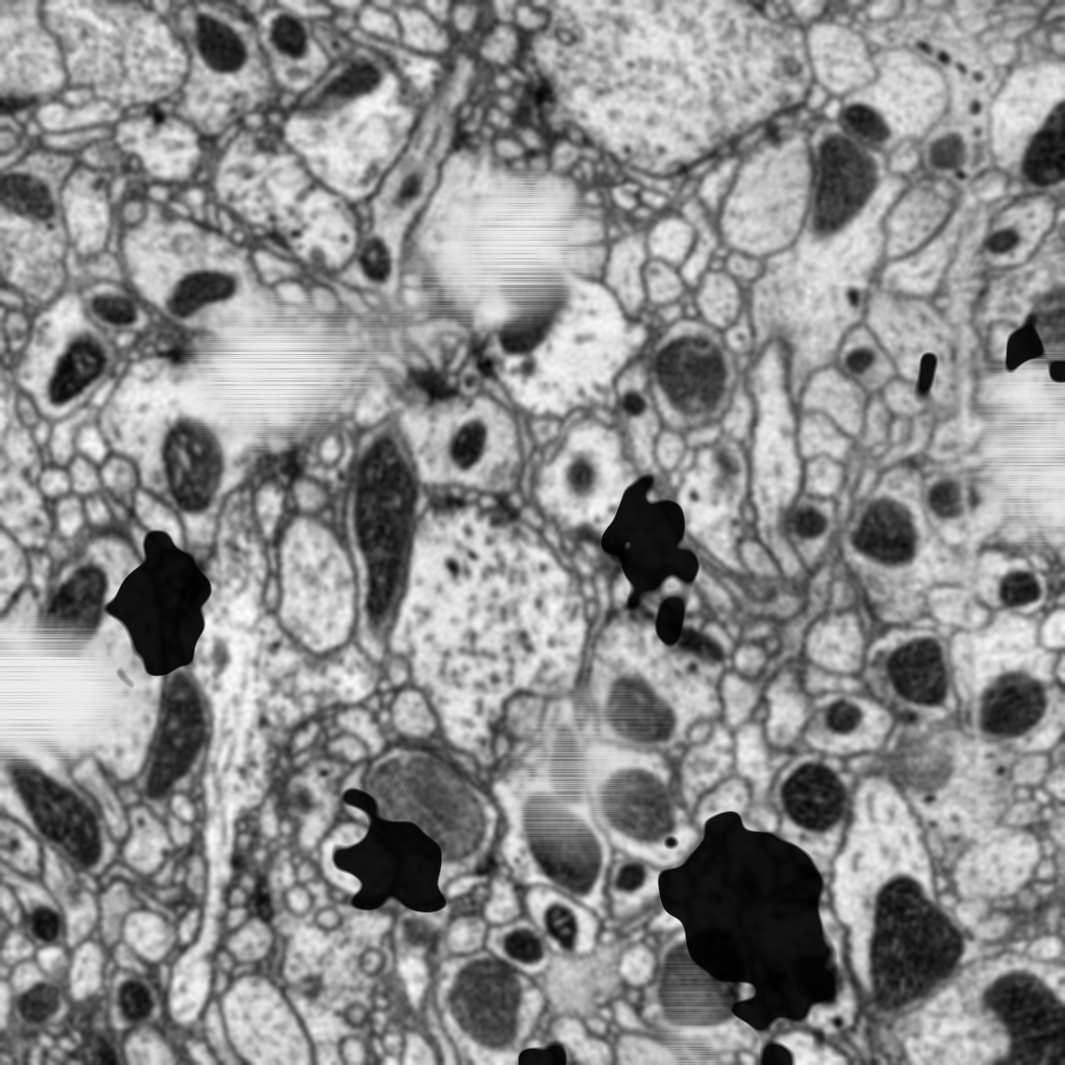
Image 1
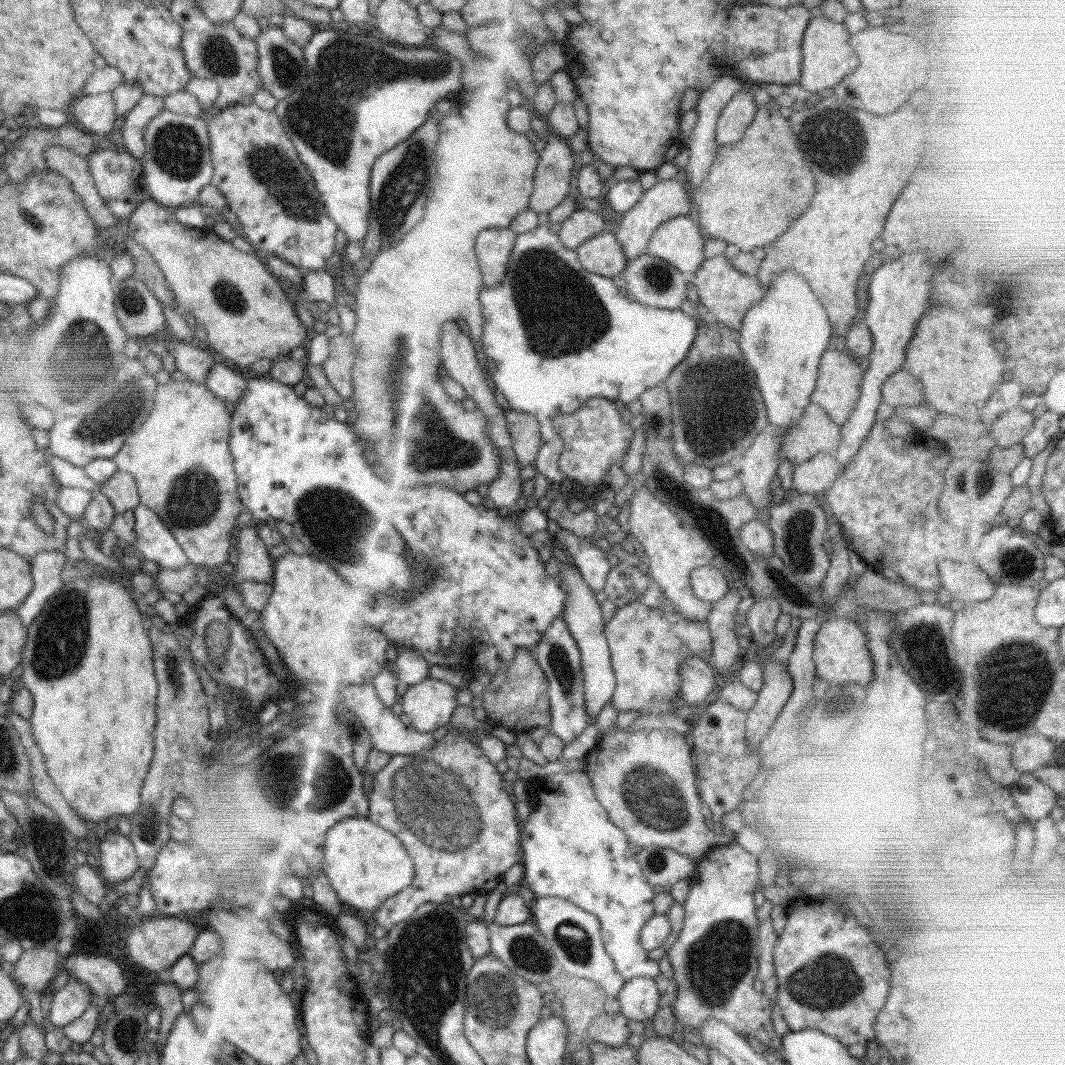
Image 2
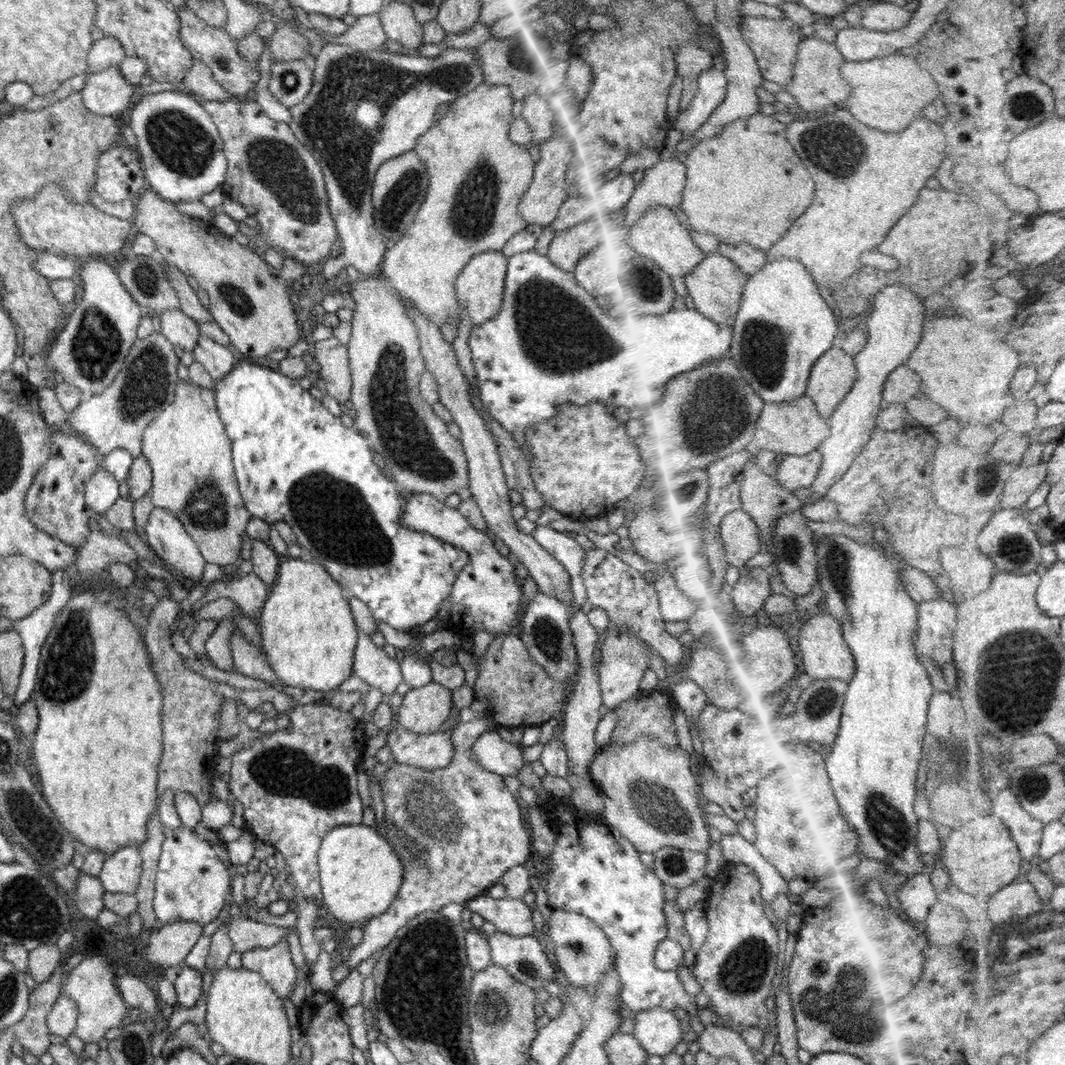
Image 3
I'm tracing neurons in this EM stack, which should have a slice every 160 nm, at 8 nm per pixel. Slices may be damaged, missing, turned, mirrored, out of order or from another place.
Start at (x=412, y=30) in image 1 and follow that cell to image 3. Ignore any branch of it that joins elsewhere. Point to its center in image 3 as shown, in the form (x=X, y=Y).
(x=399, y=22)

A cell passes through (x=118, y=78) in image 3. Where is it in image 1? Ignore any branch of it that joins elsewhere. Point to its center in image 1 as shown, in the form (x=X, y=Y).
(x=54, y=117)

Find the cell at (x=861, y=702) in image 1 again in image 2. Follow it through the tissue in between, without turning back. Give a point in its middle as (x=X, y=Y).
(x=835, y=714)

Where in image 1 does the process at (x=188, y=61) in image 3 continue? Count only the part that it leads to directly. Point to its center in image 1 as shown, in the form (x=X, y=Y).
(x=128, y=55)

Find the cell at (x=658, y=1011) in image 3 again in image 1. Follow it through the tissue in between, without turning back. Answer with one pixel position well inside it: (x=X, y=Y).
(x=638, y=962)

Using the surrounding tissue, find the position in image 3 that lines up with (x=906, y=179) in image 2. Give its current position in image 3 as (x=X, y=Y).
(x=916, y=200)

